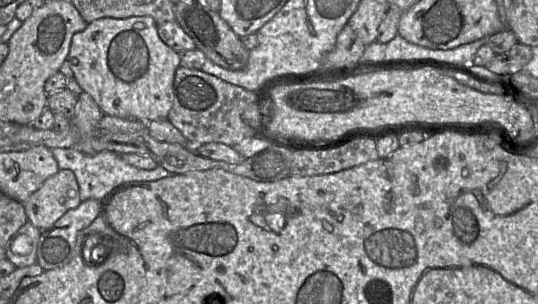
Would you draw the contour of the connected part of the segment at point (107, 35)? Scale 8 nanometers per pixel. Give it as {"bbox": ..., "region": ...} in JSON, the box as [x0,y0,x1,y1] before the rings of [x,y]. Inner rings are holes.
{"bbox":[67,17,181,122],"region":[[[105,17],[88,23],[83,31],[73,35],[67,60],[82,91],[93,98],[104,115],[141,122],[167,118],[174,101],[174,77],[181,66],[180,56],[160,39],[157,22],[152,17]]]}

